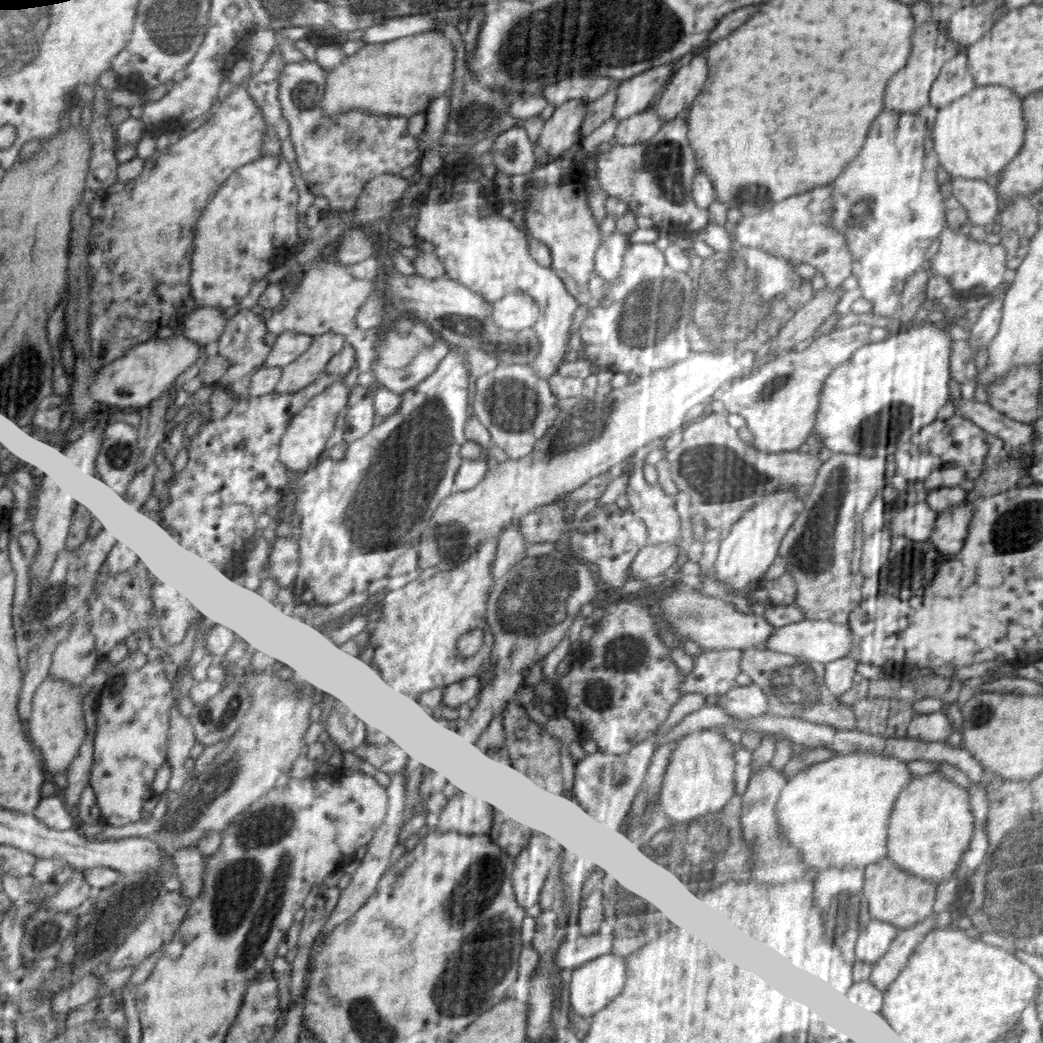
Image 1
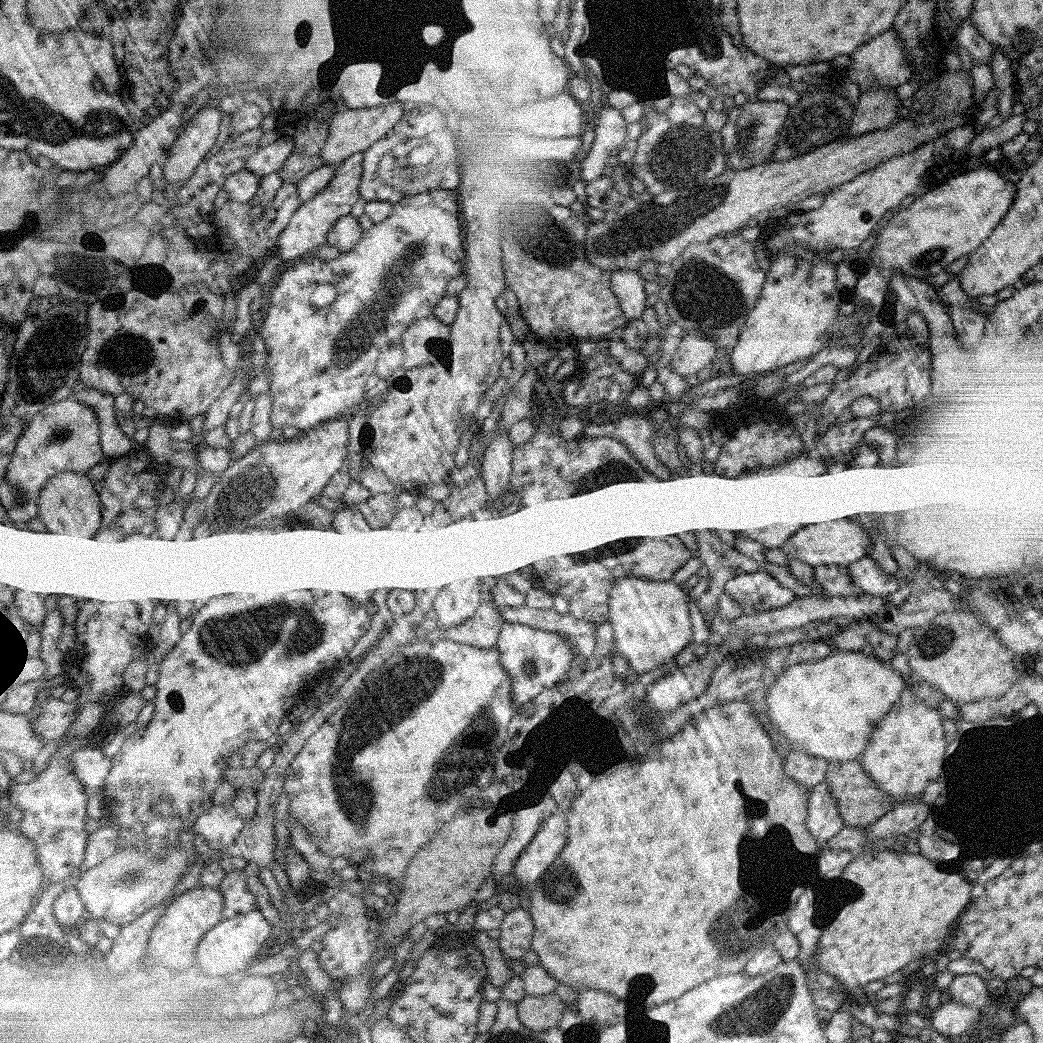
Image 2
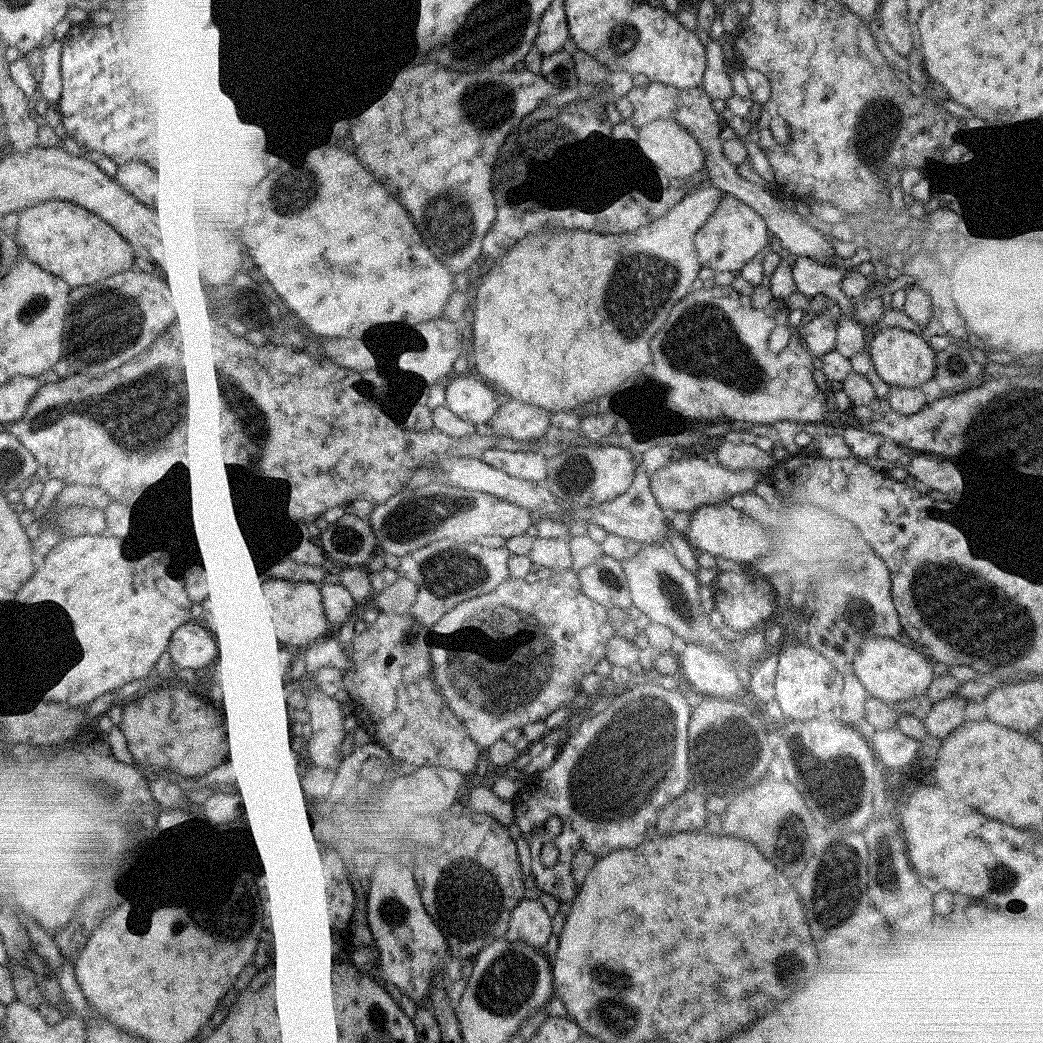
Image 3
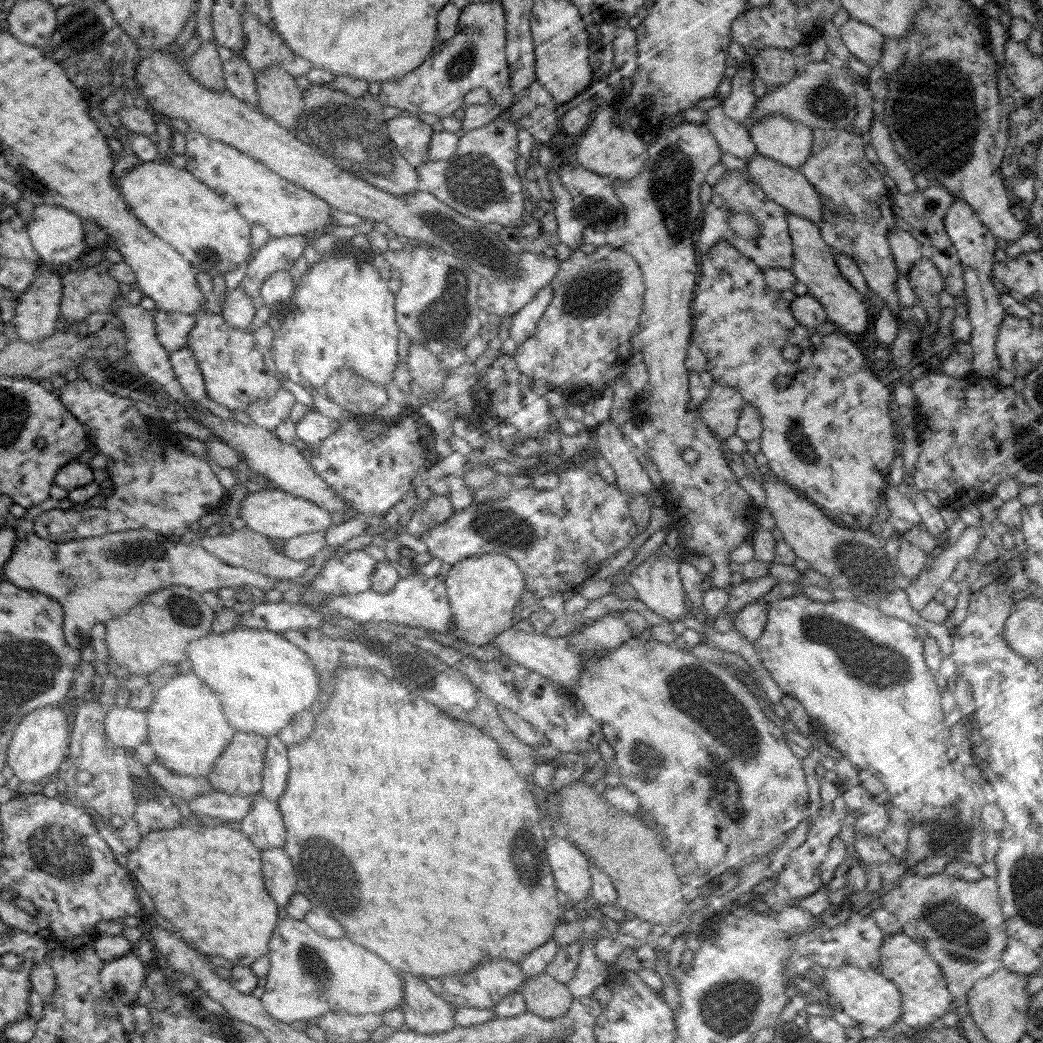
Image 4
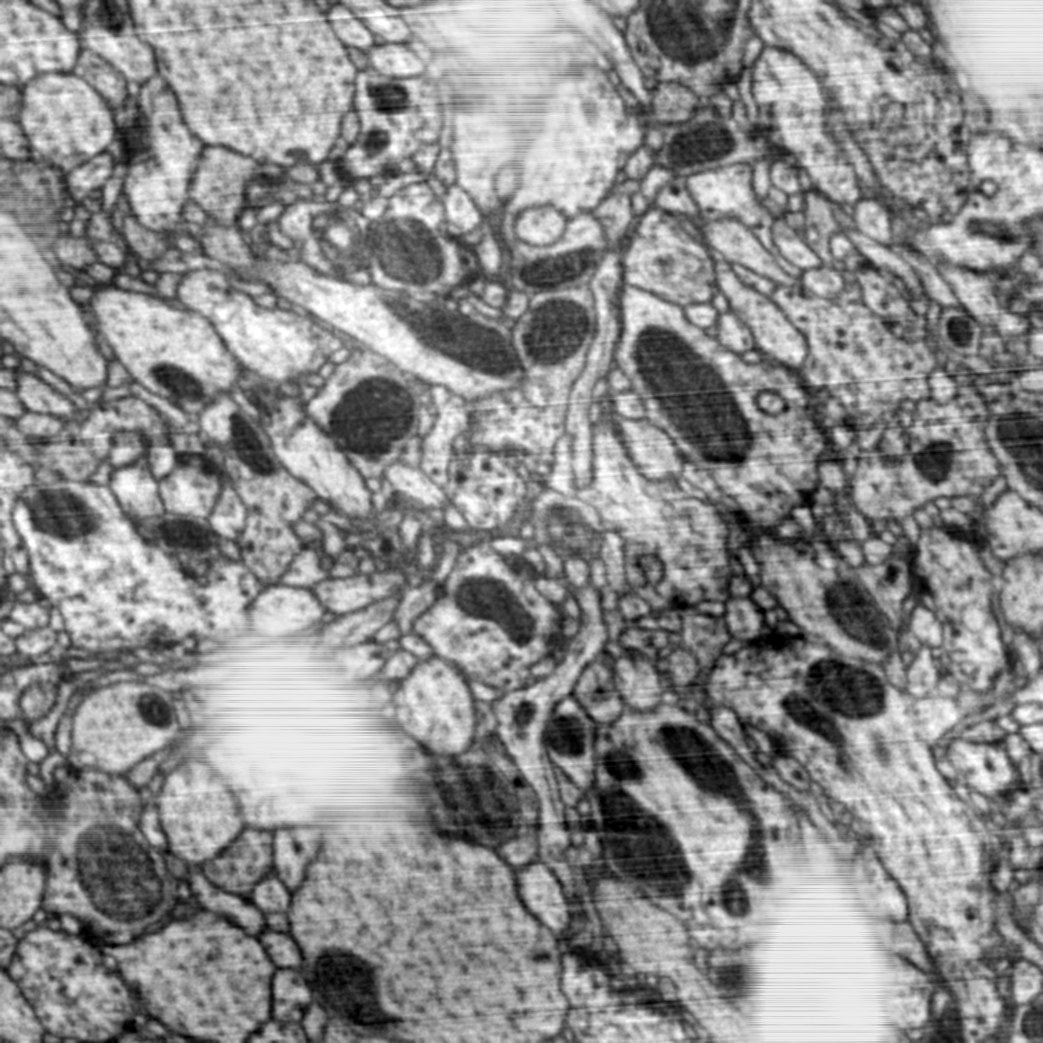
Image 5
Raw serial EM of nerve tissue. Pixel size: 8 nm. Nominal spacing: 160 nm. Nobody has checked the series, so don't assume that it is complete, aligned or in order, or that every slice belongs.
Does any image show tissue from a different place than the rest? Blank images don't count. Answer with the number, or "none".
3

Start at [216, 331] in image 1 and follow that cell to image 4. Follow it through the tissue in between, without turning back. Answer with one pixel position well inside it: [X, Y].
[976, 246]

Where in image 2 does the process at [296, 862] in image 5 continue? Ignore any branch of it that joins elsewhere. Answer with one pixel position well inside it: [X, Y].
[807, 770]

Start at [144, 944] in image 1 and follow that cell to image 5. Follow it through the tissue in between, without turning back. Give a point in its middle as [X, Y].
[980, 766]

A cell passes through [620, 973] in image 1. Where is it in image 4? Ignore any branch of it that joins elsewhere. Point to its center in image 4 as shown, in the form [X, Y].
[571, 871]

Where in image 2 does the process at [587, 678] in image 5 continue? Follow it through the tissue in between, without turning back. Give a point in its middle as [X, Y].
[481, 632]

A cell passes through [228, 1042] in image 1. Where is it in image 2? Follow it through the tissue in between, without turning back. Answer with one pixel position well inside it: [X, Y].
[220, 825]

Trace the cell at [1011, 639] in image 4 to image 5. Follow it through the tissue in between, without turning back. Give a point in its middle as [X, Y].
[1029, 599]

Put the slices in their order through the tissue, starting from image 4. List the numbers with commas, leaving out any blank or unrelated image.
4, 2, 5, 1

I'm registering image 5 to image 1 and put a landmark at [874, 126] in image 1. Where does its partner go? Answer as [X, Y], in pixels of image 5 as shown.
[174, 100]

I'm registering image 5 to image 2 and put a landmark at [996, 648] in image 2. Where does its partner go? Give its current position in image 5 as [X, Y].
[96, 719]

